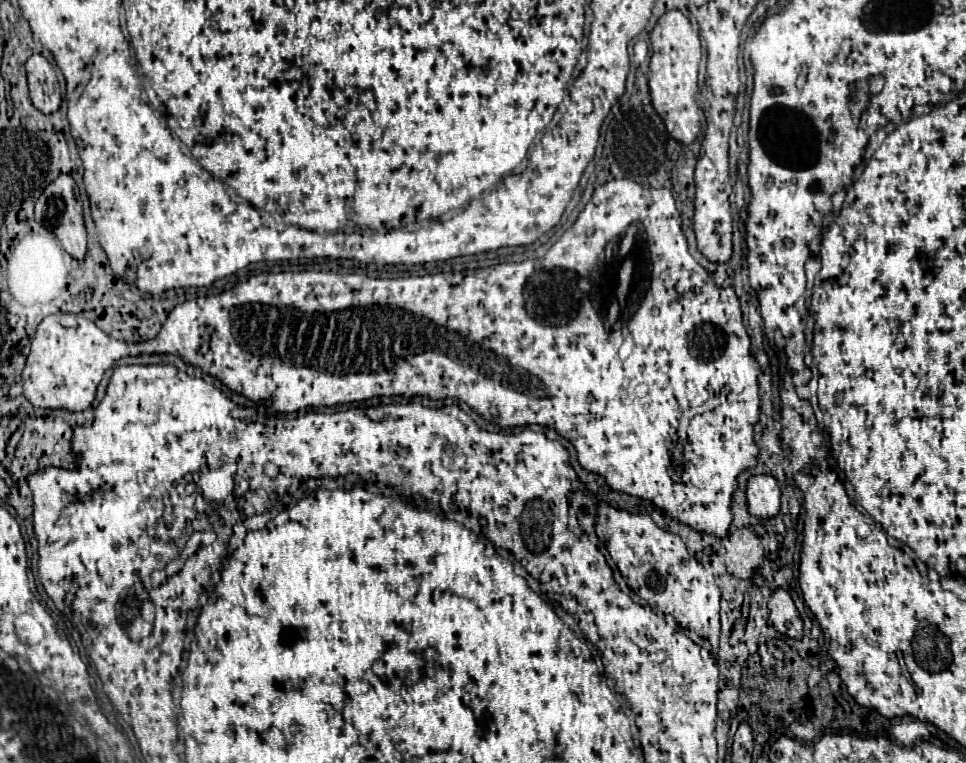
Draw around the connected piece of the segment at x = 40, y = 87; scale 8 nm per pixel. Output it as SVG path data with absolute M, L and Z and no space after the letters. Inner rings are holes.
M33 54L25 62L27 78L29 78L29 92L33 104L43 112L51 114L59 110L61 104L61 88L57 82L57 74L49 60L43 54Z

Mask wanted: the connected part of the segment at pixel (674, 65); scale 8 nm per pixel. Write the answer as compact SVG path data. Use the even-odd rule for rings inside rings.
M671 10L663 14L657 22L657 26L651 32L651 46L653 46L653 56L649 64L649 90L651 90L651 102L655 112L661 116L661 120L667 126L667 132L681 144L691 144L697 134L699 134L699 108L695 102L697 94L697 68L701 60L701 42L699 34L693 32L689 20L683 16L679 10Z

